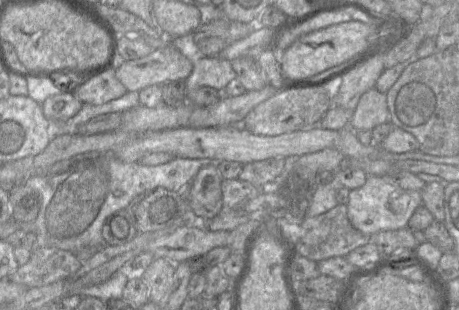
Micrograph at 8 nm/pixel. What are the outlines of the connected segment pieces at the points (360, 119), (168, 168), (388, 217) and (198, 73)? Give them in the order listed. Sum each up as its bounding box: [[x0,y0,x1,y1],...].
[[348,87,391,131],[23,154,214,262],[347,176,422,236],[185,52,236,95]]

